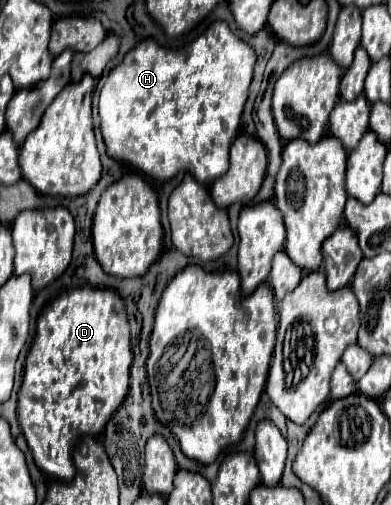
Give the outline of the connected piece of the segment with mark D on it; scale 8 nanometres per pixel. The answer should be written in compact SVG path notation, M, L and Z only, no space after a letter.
M81 286L81 288L73 288L65 294L61 294L57 300L53 300L45 310L43 314L39 316L37 320L37 336L35 336L35 342L27 354L27 360L25 360L25 374L23 374L23 384L21 384L21 390L19 390L19 406L17 406L17 416L19 416L19 426L23 430L23 436L27 440L27 446L31 448L33 452L33 460L35 464L63 480L63 482L71 482L71 478L75 478L75 464L71 462L71 454L77 446L77 440L81 436L97 436L105 430L105 424L111 420L111 416L115 414L115 410L119 408L119 404L125 400L127 392L129 392L129 368L131 368L131 362L133 362L133 350L131 350L131 340L129 340L129 322L127 322L127 312L125 312L125 302L121 300L121 296L115 292L115 290L109 290L109 288L95 288L95 286Z

